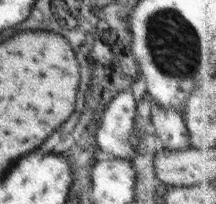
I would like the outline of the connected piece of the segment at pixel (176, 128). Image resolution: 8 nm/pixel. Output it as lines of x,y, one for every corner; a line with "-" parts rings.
160,108
151,116
151,130
156,133
160,147
164,149
184,150
190,147
189,132
180,110

